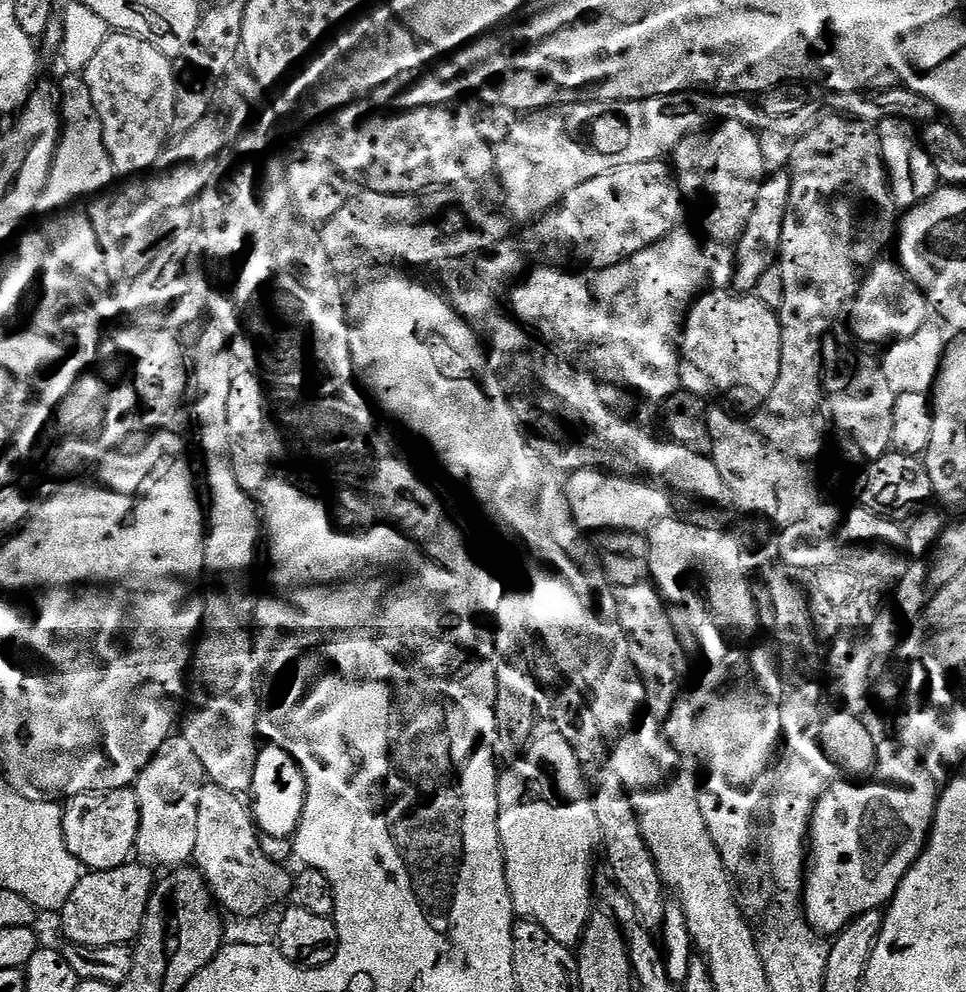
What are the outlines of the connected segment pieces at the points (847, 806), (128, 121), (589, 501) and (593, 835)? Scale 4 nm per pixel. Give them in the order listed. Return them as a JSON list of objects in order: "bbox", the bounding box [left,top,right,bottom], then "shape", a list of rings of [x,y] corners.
[{"bbox":[804,739,940,938],"shape":[[[881,739],[876,748],[875,773],[879,780],[872,784],[868,782],[837,782],[830,785],[822,794],[822,798],[816,803],[816,809],[812,815],[812,827],[810,829],[810,847],[808,859],[806,861],[806,871],[804,874],[804,917],[808,919],[808,925],[819,935],[825,938],[834,938],[841,932],[851,920],[861,916],[863,912],[875,912],[881,906],[887,905],[891,901],[892,895],[896,892],[896,887],[902,882],[902,878],[912,868],[914,862],[924,851],[927,844],[928,835],[931,832],[932,823],[935,820],[936,804],[939,800],[940,788],[938,782],[931,776],[925,768],[918,752],[908,749],[897,739]]]},{"bbox":[82,30,176,177],"shape":[[[112,30],[84,67],[82,78],[90,90],[90,98],[94,98],[94,110],[98,110],[98,118],[102,118],[106,150],[121,177],[144,172],[147,168],[153,169],[169,143],[168,131],[173,131],[176,114],[176,87],[172,66],[169,53],[158,50],[158,46],[146,42],[146,38],[135,36],[132,32]]]},{"bbox":[566,466,673,533],"shape":[[[585,466],[571,473],[566,480],[568,501],[576,525],[585,533],[642,532],[647,533],[658,522],[673,515],[671,491],[663,492],[652,484],[643,484],[643,479],[631,475],[611,476],[596,468]]]},{"bbox":[498,730,601,946],"shape":[[[554,730],[545,736],[537,735],[528,745],[526,754],[513,759],[508,769],[499,773],[498,834],[504,851],[506,882],[512,906],[517,917],[538,922],[554,938],[569,946],[580,943],[584,929],[594,911],[594,871],[592,855],[597,855],[601,843],[598,817],[594,814],[592,794],[580,769],[574,750],[566,738]]]}]

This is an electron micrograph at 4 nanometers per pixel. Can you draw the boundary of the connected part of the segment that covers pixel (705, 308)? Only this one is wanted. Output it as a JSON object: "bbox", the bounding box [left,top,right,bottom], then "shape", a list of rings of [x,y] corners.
{"bbox":[686,291,783,394],"shape":[[[705,291],[691,307],[686,324],[686,360],[712,392],[726,394],[736,386],[751,386],[767,394],[779,382],[783,365],[783,326],[779,315],[752,294]]]}

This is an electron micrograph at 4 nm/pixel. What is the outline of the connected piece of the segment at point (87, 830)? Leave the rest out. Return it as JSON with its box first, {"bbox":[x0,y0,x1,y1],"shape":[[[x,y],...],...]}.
{"bbox":[63,787,140,872],"shape":[[[135,787],[113,792],[87,792],[71,797],[63,809],[66,846],[85,869],[105,872],[120,868],[133,859],[140,829],[140,806]]]}

